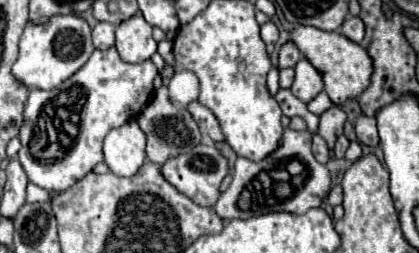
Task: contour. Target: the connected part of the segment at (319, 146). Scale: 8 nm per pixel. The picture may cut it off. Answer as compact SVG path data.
M314 134L314 138L312 138L312 152L314 152L316 160L322 162L322 164L326 164L326 162L330 160L330 156L328 156L328 148L326 148L326 142L324 142L322 136L318 136L318 134Z

